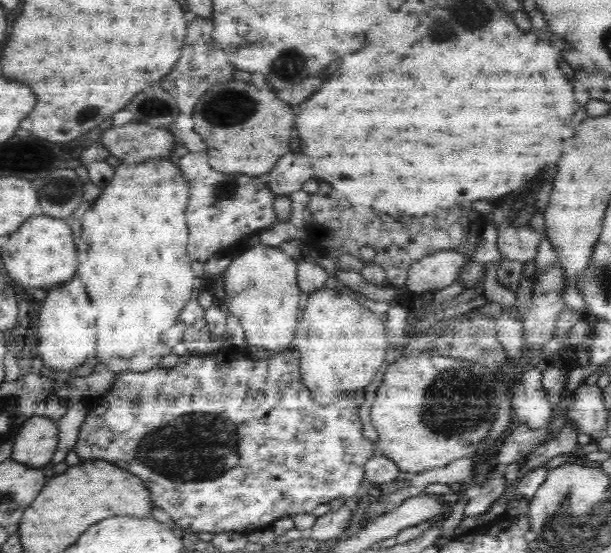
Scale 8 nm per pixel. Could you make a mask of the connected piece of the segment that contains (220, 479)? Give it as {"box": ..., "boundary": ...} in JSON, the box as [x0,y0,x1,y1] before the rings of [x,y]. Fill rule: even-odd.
{"box":[73,348,377,534],"boundary":[[[294,348],[286,352],[276,352],[272,358],[250,360],[238,354],[226,354],[226,350],[218,350],[218,354],[207,354],[200,358],[200,354],[189,354],[180,357],[174,368],[156,368],[147,372],[120,372],[109,390],[99,397],[98,404],[90,407],[73,448],[79,460],[99,458],[106,460],[126,472],[132,473],[148,486],[152,502],[160,508],[163,518],[172,518],[168,524],[179,526],[190,533],[239,532],[248,534],[258,529],[258,526],[271,525],[280,516],[292,517],[292,514],[311,513],[316,506],[326,504],[336,498],[354,496],[365,480],[365,464],[377,451],[372,441],[364,436],[362,422],[358,415],[358,407],[352,395],[342,396],[332,404],[316,404],[312,400],[307,385],[298,372],[299,352]]]}

